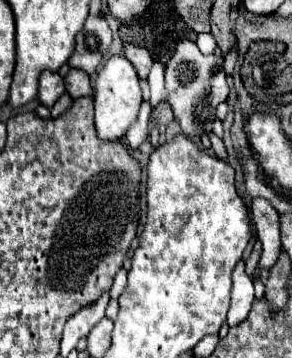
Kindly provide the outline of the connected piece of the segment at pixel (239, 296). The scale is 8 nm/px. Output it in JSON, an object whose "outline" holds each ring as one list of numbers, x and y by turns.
{"outline":[[240,260,232,272,232,304,228,310,228,326,236,326,240,324,254,302,254,288,252,288,252,280,246,276,244,272,244,262]]}

